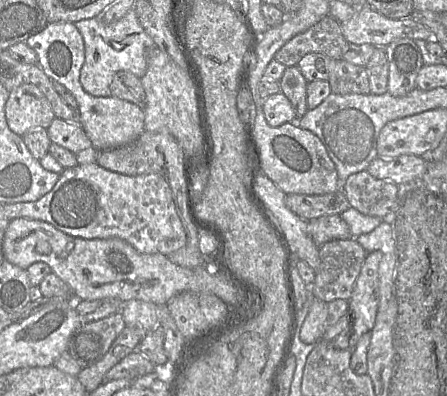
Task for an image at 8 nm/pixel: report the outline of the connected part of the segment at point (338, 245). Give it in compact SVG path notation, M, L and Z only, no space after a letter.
M355 239L333 240L319 247L319 256L320 267L315 273L314 283L309 287L313 297L326 303L336 299L348 301L351 298L355 282L360 274L367 252Z

